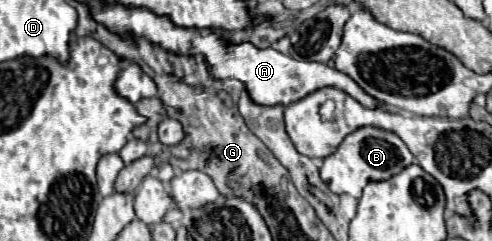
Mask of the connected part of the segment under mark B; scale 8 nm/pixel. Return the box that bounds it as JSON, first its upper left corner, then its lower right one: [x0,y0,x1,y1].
[320,127,414,199]

